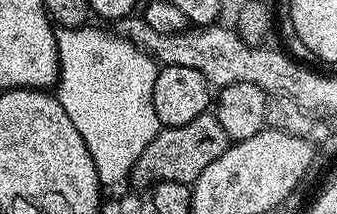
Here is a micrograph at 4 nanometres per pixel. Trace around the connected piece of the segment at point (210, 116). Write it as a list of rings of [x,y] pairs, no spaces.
[[[204,113],[193,117],[189,125],[163,127],[159,134],[144,147],[144,152],[137,157],[130,171],[130,182],[137,186],[150,188],[160,179],[172,179],[178,183],[191,185],[199,178],[202,170],[212,164],[228,149],[229,138],[222,123],[215,113]]]

